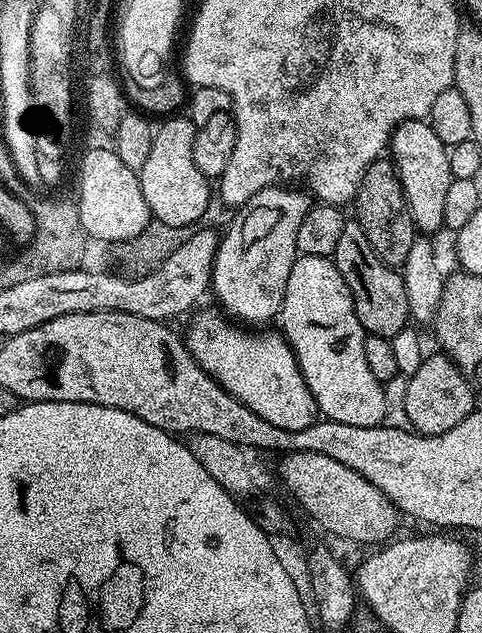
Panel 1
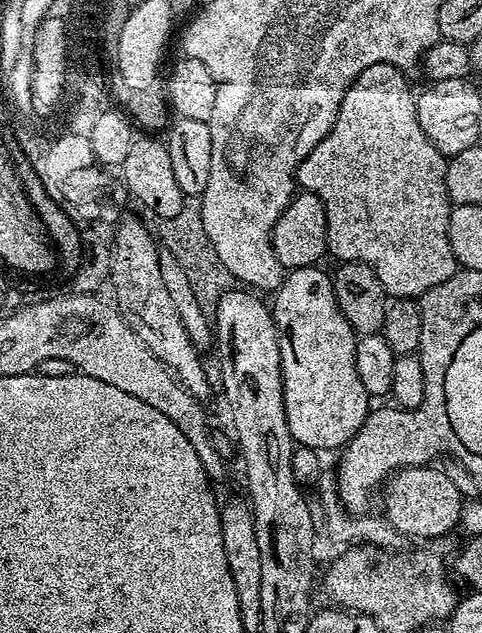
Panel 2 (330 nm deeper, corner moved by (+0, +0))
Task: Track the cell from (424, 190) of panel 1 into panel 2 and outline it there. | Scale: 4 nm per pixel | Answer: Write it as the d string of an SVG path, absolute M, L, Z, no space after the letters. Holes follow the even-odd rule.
M392 64L366 66L366 70L362 70L362 74L358 74L356 81L346 90L346 94L342 98L342 106L338 110L338 118L334 122L330 134L326 134L326 138L322 138L322 142L318 142L318 146L314 146L314 150L310 150L307 158L296 168L297 185L305 192L313 192L326 210L328 252L331 255L336 255L337 261L370 266L374 270L374 274L378 274L378 282L382 282L385 293L397 300L419 298L424 295L426 290L438 286L438 282L446 282L446 278L450 278L458 271L456 259L450 250L450 238L448 237L448 214L450 211L450 201L446 194L446 166L448 162L434 146L434 142L430 142L430 138L426 138L422 126L418 126L417 93L414 88L412 92L411 86L408 85L408 79L409 77L405 73Z

